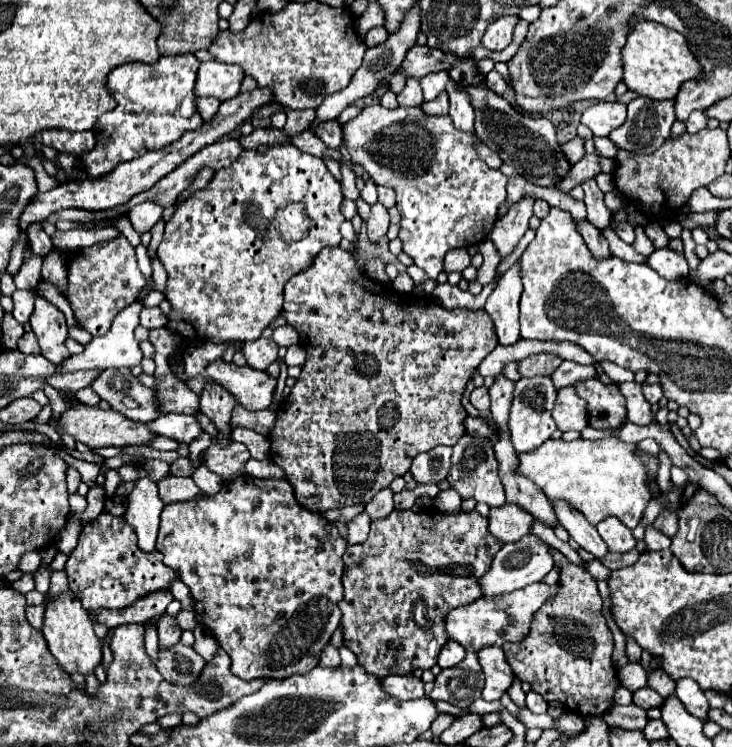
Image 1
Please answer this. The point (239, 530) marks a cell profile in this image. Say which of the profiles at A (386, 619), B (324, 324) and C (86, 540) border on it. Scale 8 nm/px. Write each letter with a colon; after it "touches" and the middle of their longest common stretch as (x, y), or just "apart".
A: touches (342, 586)
B: touches (297, 500)
C: touches (167, 564)

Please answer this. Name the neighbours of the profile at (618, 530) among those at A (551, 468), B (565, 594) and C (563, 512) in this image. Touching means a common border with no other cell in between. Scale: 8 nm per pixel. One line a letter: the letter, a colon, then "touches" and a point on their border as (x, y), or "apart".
A: touches (612, 515)
B: apart
C: touches (599, 533)

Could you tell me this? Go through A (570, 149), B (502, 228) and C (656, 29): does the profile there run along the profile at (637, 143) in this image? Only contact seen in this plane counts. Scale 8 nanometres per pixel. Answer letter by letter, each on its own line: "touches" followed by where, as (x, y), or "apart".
A: apart
B: apart
C: touches (655, 99)

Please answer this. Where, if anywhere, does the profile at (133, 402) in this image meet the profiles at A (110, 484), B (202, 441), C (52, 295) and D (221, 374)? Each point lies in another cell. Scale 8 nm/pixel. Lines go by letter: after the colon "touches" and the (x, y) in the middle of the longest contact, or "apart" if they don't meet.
A: apart
B: apart
C: apart
D: apart

